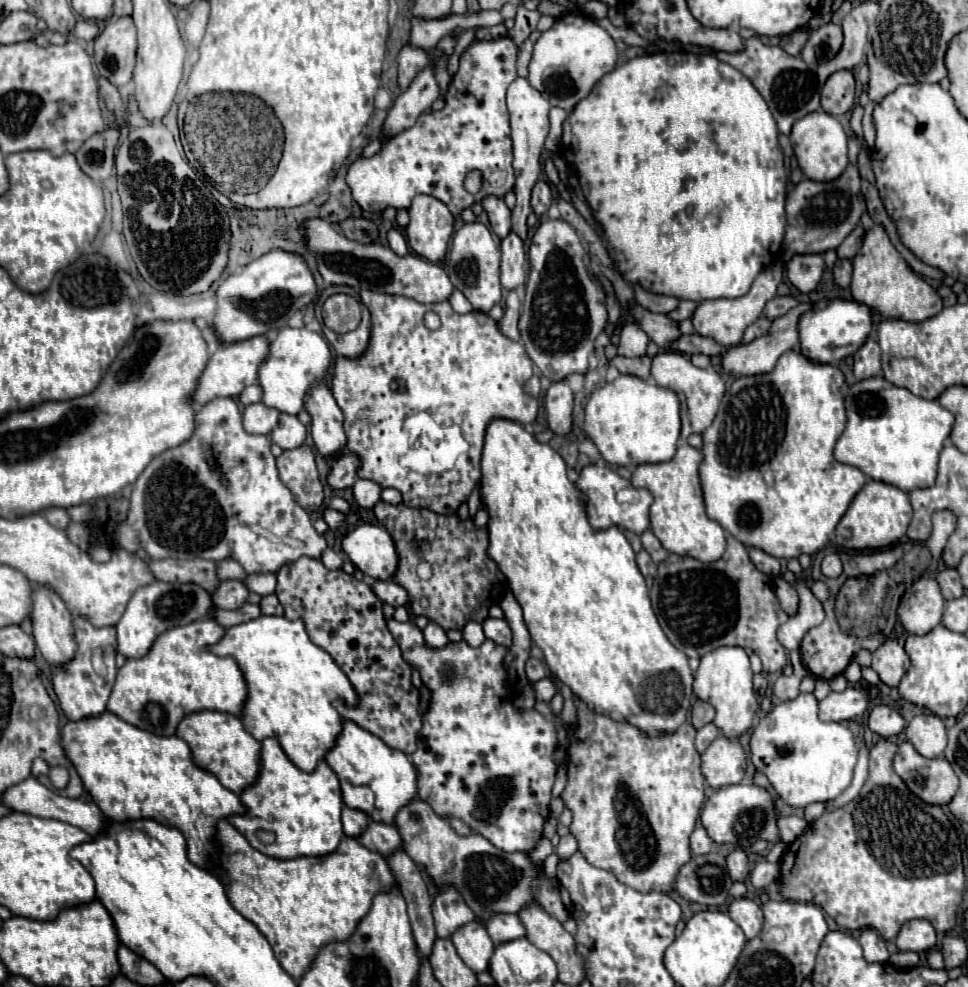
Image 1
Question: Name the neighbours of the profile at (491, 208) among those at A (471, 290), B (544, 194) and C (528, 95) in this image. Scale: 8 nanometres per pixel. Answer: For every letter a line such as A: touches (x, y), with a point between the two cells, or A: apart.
A: touches (493, 234)
B: apart
C: touches (511, 219)

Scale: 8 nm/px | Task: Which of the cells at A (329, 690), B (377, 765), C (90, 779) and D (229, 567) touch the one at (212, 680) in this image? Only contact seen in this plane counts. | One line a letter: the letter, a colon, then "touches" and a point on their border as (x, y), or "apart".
A: touches (238, 665)
B: apart
C: touches (139, 727)
D: apart

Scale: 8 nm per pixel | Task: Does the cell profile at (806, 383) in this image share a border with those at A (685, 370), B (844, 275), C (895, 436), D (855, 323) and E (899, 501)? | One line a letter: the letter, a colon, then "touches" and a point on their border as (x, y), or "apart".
A: touches (716, 412)
B: apart
C: touches (840, 436)
D: touches (814, 360)
E: touches (847, 507)

